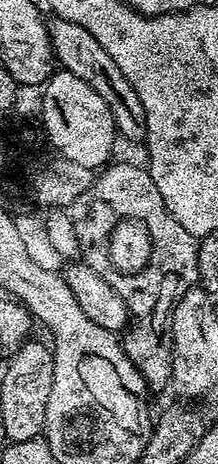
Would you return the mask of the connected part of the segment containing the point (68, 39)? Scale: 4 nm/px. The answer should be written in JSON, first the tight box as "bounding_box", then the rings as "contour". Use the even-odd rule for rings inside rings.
{"bounding_box":[49,18,147,141],"contour":[[[55,18],[50,21],[49,31],[51,33],[51,49],[60,69],[69,74],[77,74],[81,82],[89,82],[101,98],[105,98],[105,106],[113,114],[115,131],[120,137],[127,140],[142,141],[147,134],[147,123],[145,122],[145,106],[141,106],[141,98],[137,98],[137,90],[121,74],[121,69],[117,67],[117,62],[109,58],[109,53],[105,51],[105,46],[85,30],[85,26],[77,26],[77,22],[69,22],[62,18]]]}

